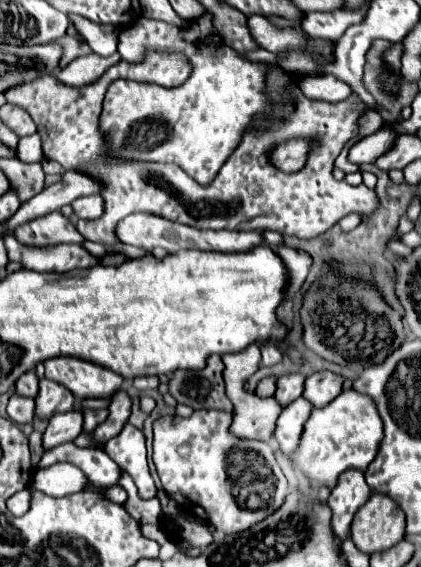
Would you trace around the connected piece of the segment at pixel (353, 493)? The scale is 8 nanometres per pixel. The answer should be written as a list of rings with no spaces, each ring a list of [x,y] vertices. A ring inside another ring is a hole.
[[[348,469],[338,477],[338,483],[328,497],[328,507],[332,509],[332,531],[340,541],[348,539],[350,523],[370,495],[372,491],[364,481],[362,471]]]

